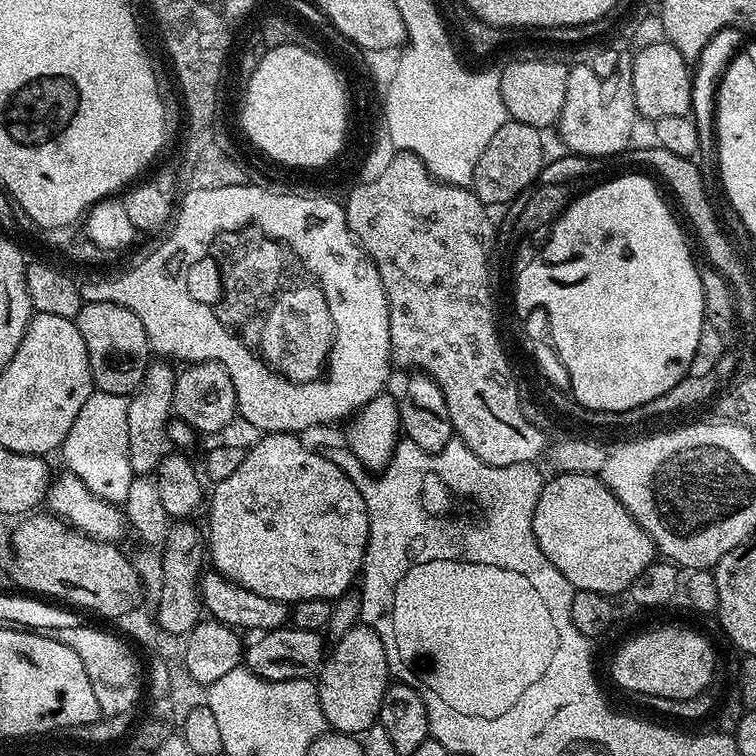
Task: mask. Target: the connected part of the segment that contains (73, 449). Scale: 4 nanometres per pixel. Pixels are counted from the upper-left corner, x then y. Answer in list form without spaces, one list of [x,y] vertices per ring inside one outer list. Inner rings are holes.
[[[92,391],[86,398],[86,406],[78,414],[74,426],[70,426],[70,434],[66,434],[62,445],[67,471],[73,472],[98,498],[117,506],[123,505],[126,494],[130,494],[130,482],[134,478],[130,466],[130,430],[127,426],[129,397],[118,394]]]

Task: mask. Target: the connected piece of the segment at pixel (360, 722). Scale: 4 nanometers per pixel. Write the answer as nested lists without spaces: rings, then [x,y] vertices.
[[[361,622],[346,634],[346,638],[331,645],[318,672],[320,702],[327,727],[333,732],[363,734],[371,724],[379,721],[382,698],[389,683],[388,659],[382,638]]]

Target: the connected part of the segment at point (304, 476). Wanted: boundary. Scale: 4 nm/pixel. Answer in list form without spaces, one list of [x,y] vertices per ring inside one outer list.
[[[274,432],[261,435],[259,442],[245,451],[245,457],[238,470],[214,484],[210,492],[210,507],[208,512],[208,528],[206,527],[206,540],[210,545],[210,564],[217,572],[221,572],[228,580],[233,580],[238,586],[246,590],[254,590],[254,594],[262,594],[262,598],[274,598],[283,600],[285,604],[292,606],[302,599],[326,599],[335,601],[336,597],[343,596],[349,591],[352,583],[357,583],[364,567],[364,557],[368,555],[368,535],[370,534],[370,518],[368,507],[354,482],[342,469],[334,466],[327,455],[322,451],[315,452],[303,444],[299,435],[291,432]]]

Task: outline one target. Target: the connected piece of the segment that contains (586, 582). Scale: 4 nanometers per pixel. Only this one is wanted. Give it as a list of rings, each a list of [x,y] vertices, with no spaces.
[[[553,475],[545,483],[534,512],[534,536],[546,558],[581,593],[623,593],[658,556],[650,534],[638,526],[599,475]]]

